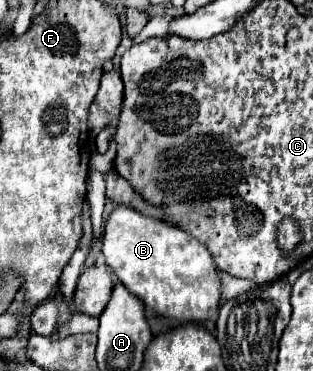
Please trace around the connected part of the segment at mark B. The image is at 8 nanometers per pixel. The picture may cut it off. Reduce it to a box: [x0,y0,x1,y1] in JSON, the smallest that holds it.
[103,207,221,321]

